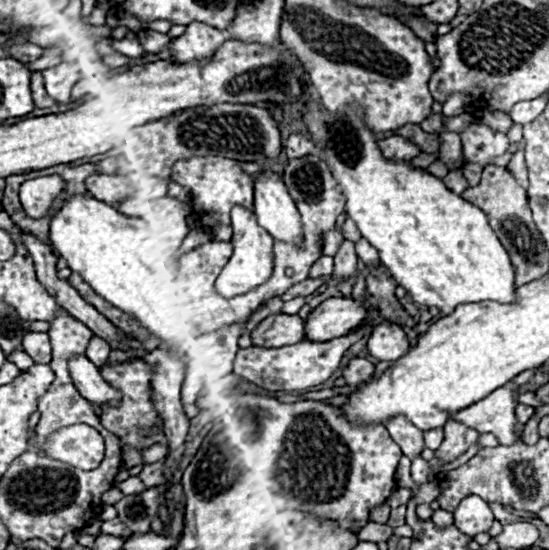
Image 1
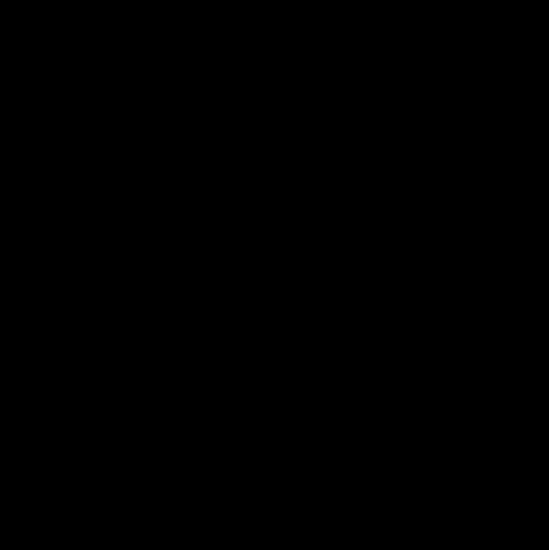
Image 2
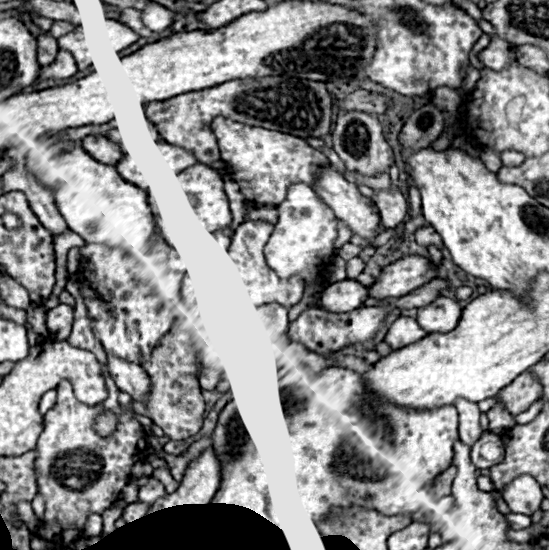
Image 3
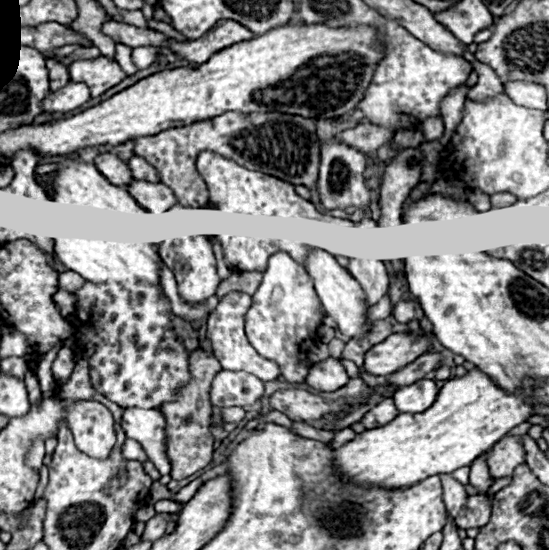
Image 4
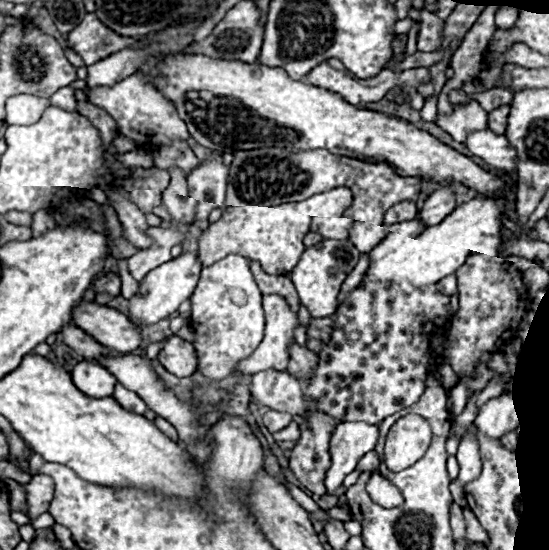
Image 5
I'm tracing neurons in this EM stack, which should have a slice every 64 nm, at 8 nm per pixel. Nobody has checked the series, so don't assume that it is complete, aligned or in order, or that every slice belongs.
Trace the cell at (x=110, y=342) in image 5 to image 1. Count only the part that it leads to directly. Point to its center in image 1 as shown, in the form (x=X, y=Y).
(x=335, y=319)

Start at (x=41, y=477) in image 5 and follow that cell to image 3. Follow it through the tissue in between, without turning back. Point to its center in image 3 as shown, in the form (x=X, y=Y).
(x=470, y=418)

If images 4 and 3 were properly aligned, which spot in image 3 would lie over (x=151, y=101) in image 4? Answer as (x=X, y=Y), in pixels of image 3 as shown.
(x=160, y=66)

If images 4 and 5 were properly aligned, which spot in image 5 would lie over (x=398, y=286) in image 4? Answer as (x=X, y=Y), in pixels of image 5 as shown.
(x=117, y=269)

